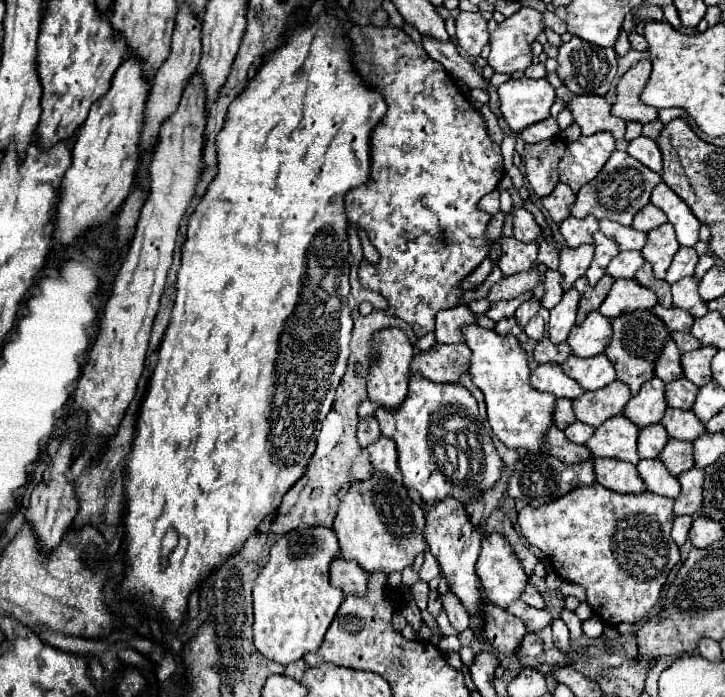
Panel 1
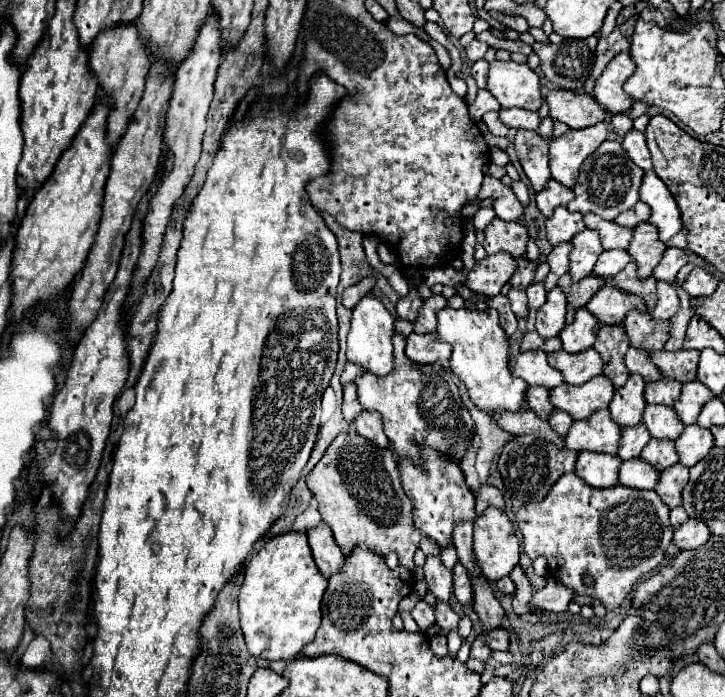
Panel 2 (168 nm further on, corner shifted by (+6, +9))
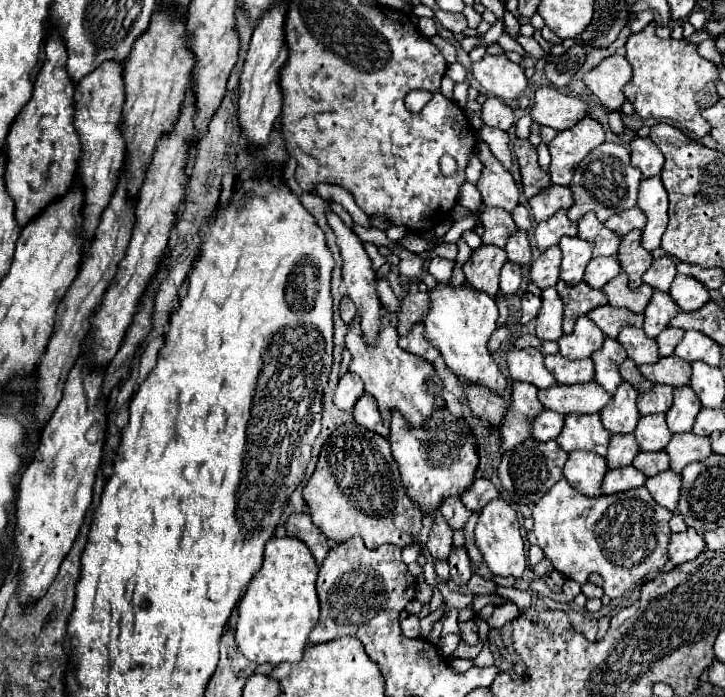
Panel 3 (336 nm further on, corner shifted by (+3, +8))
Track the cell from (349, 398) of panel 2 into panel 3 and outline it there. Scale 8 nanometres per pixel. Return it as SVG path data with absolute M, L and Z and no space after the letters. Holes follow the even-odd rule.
M347 371L343 377L339 377L339 385L337 385L333 403L343 411L351 411L361 393L363 393L363 383L361 383L359 375Z

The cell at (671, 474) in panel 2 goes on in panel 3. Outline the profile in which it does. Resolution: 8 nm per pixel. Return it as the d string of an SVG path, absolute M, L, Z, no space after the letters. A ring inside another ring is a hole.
M663 471L655 477L649 477L645 481L645 487L649 489L651 497L665 509L675 511L677 501L679 501L679 473L675 471Z

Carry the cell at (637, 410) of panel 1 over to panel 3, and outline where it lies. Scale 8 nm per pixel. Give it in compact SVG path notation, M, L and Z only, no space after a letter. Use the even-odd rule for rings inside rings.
M621 383L613 399L601 409L601 423L611 433L633 433L639 421L639 411L635 407L637 391L629 383Z

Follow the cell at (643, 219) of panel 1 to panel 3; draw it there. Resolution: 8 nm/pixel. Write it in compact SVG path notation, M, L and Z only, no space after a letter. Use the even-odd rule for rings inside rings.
M633 207L633 209L625 209L625 211L609 217L603 225L617 235L625 235L633 229L643 229L643 223L645 223L643 213L637 211L637 207Z

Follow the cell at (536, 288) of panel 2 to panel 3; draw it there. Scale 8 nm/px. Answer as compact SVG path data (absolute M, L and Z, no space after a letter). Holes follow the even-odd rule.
M523 293L521 297L521 325L527 325L531 319L535 319L539 311L539 297L531 293Z

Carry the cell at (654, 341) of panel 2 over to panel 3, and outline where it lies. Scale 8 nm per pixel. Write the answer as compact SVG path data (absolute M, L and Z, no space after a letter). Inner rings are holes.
M623 327L623 331L619 333L617 341L625 347L627 357L633 359L635 365L657 363L657 359L659 359L657 347L655 347L655 339L647 339L647 335L643 333L643 329Z

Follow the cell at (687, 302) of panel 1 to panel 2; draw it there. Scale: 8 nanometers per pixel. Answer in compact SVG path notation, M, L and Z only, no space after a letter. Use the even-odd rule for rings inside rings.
M658 282L658 304L654 310L650 310L650 314L656 320L668 320L678 310L680 310L680 300L678 300L674 286L668 282Z

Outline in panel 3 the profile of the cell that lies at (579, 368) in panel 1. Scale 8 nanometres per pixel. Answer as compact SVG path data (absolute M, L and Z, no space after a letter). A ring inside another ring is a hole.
M547 355L545 367L555 375L559 384L564 385L587 383L593 381L593 375L595 375L591 359L569 361L559 355Z

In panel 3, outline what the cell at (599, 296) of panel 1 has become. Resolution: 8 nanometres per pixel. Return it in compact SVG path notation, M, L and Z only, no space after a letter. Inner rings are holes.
M559 281L555 287L565 305L563 309L563 331L565 333L573 331L573 325L581 315L587 315L591 309L607 303L607 297L603 295L603 291L587 287L587 283L567 287L563 281Z

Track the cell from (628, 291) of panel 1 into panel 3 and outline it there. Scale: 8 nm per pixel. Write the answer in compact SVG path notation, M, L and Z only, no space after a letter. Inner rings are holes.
M597 307L595 311L591 311L591 315L587 315L607 337L615 339L621 331L621 327L625 325L631 325L631 327L637 327L641 329L643 327L643 315L635 315L631 311L623 311L623 309L617 309L617 307Z

